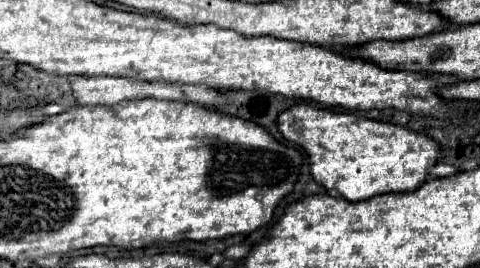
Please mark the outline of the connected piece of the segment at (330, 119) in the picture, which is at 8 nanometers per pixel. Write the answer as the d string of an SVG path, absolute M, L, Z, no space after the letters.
M306 103L294 105L288 111L280 113L278 129L288 141L304 147L310 157L310 171L314 181L324 185L326 189L336 189L348 201L366 201L382 193L412 193L428 179L430 169L442 157L442 147L434 143L434 139L410 131L402 125L374 121L352 113L334 113Z

